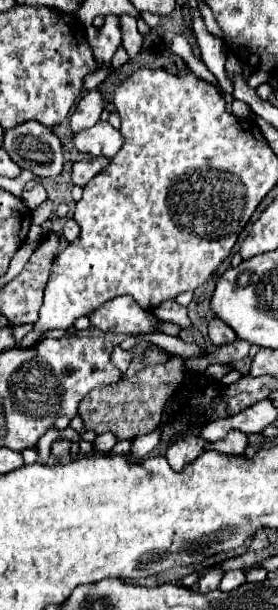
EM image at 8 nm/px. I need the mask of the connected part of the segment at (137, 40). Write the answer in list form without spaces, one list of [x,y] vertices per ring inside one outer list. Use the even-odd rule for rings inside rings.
[[[119,16],[122,31],[121,46],[128,52],[130,58],[134,58],[142,50],[142,34],[136,28],[136,18],[134,16]]]

